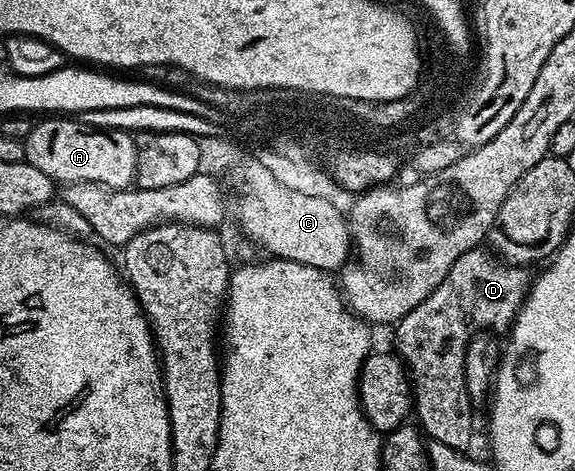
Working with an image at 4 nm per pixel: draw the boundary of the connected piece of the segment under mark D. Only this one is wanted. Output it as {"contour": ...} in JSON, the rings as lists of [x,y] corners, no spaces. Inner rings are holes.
{"contour":[[[484,246],[473,247],[447,269],[440,285],[396,324],[395,351],[411,376],[416,422],[429,439],[443,441],[456,451],[470,450],[475,406],[465,394],[465,347],[478,332],[500,333],[512,328],[531,286],[531,275],[525,271],[524,266],[510,265]]]}

